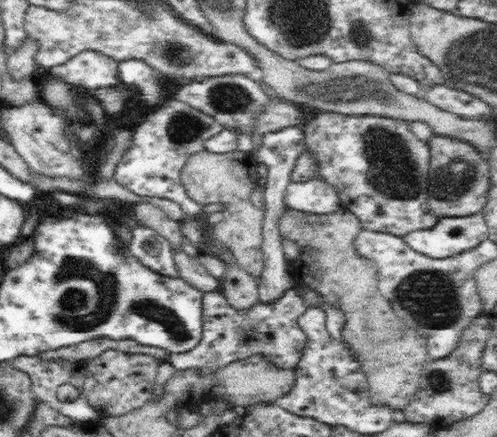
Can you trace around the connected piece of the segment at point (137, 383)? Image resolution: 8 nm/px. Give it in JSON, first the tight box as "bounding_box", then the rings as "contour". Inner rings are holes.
{"bounding_box":[81,350,162,418],"contour":[[[107,350],[84,362],[87,378],[81,393],[99,413],[100,418],[125,415],[127,411],[137,410],[147,400],[151,400],[162,362],[162,359],[149,354],[127,354],[118,350]]]}

